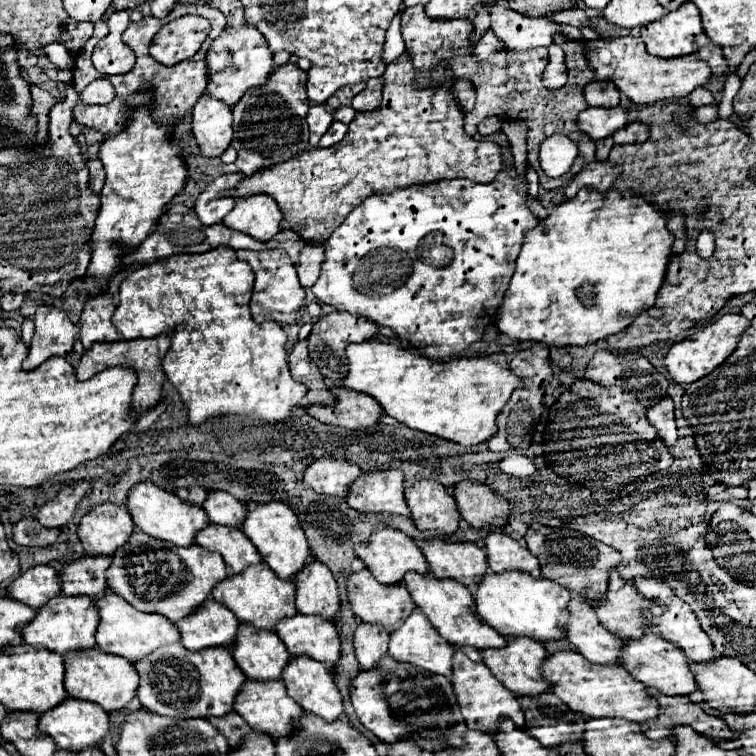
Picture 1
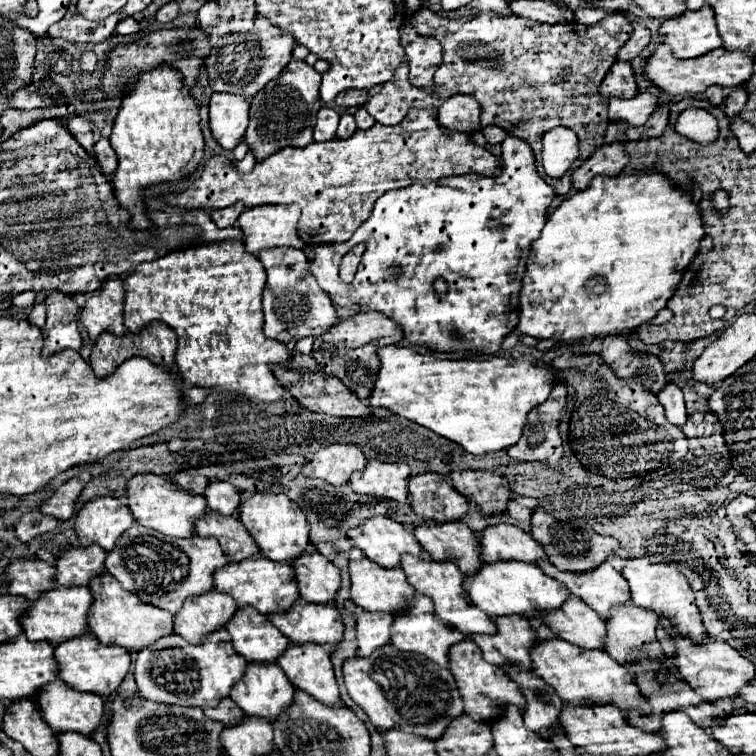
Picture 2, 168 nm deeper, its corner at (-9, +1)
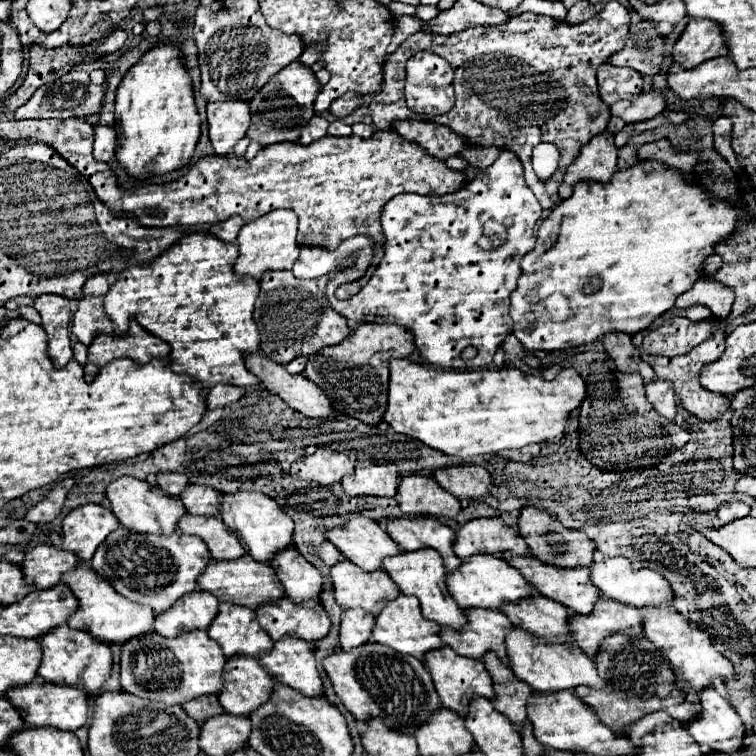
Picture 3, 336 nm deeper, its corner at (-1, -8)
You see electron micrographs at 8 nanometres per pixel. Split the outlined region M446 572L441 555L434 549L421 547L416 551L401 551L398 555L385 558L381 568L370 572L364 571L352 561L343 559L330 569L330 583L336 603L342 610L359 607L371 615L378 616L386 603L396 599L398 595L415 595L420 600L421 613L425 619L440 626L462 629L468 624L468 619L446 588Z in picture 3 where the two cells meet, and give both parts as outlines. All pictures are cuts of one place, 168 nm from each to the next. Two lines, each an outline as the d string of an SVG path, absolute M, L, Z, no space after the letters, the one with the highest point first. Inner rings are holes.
M421 547L416 551L401 551L400 554L385 558L382 569L388 573L392 581L398 586L401 594L412 595L420 600L422 615L425 619L438 623L440 626L462 629L468 624L468 619L456 601L452 599L446 588L446 568L444 562L436 550L429 547Z
M343 559L330 569L330 577L334 598L342 610L359 607L378 616L388 601L401 595L382 568L368 572Z

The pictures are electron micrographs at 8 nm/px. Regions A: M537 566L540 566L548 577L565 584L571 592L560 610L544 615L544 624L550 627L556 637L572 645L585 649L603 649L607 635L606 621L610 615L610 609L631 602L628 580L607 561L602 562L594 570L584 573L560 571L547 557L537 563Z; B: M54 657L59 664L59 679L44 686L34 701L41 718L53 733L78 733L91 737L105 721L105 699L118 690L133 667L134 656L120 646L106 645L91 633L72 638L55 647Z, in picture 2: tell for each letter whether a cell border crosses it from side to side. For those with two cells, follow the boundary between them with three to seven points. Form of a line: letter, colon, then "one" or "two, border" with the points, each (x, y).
A: two, border (571, 594), (587, 603), (605, 621)
B: two, border (59, 679), (74, 689), (90, 691), (104, 699)

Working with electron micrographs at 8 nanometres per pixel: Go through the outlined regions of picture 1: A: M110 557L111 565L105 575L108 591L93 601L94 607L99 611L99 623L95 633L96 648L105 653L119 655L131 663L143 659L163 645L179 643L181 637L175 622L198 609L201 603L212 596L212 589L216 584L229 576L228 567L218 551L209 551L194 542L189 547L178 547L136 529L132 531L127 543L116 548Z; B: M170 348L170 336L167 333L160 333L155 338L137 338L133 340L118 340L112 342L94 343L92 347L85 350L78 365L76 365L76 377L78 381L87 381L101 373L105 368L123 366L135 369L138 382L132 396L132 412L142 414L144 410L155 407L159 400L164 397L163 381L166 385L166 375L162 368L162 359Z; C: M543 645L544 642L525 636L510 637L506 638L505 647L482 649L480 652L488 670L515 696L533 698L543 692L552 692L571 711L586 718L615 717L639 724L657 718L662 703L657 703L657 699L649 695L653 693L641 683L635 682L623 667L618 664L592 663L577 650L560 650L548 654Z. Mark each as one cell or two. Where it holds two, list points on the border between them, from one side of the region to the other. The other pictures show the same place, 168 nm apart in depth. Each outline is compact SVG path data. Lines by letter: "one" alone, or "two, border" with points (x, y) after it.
A: two, border (108, 590), (110, 589), (119, 594), (137, 609), (144, 612), (162, 614), (174, 623)
B: one
C: two, border (548, 654), (541, 665), (541, 673), (552, 691)

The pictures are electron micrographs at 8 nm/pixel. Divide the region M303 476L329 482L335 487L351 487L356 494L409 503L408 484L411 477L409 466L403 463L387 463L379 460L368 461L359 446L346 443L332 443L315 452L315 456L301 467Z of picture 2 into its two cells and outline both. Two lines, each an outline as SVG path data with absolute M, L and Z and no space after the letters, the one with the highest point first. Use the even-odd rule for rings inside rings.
M332 443L315 452L315 456L301 467L303 476L329 482L331 486L348 486L352 474L364 470L369 462L359 446Z
M370 460L364 470L352 474L348 486L356 494L408 504L410 477L406 464Z

